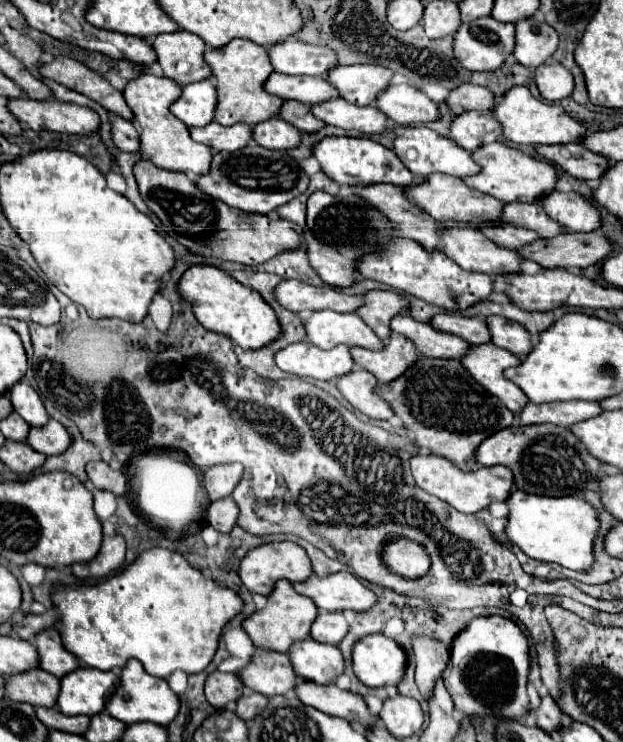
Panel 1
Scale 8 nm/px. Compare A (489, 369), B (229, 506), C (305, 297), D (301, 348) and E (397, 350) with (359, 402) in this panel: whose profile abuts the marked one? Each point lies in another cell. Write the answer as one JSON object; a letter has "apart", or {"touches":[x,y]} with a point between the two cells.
{"A":"apart","B":"apart","C":"apart","D":{"touches":[346,372]},"E":{"touches":[369,372]}}

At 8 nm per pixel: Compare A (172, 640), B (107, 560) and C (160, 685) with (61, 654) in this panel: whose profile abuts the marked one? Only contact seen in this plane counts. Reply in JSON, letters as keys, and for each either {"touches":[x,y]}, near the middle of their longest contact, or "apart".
{"A":{"touches":[67,648]},"B":"apart","C":"apart"}

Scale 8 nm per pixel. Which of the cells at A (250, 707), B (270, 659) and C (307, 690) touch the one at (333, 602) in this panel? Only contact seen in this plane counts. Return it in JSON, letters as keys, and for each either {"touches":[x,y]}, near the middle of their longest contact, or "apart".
{"A":"apart","B":"apart","C":"apart"}

